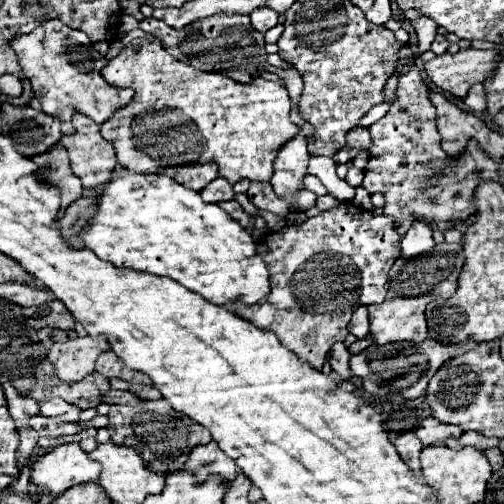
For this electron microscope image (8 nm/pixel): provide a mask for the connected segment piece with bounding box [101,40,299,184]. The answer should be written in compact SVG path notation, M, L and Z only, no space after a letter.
M159 40L145 42L139 52L127 46L101 70L101 76L115 88L135 90L133 102L117 110L105 126L101 124L101 134L107 142L113 142L115 154L119 124L127 126L131 118L141 116L147 108L177 108L197 124L205 140L201 156L197 156L197 164L215 162L219 166L219 176L227 178L231 184L245 178L269 182L277 152L287 144L287 140L299 134L299 126L289 118L289 94L281 82L257 78L251 84L241 84L217 72L201 72L169 56Z

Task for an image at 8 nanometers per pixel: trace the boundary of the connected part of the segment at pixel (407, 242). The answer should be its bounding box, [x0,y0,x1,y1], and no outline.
[401,220,435,258]

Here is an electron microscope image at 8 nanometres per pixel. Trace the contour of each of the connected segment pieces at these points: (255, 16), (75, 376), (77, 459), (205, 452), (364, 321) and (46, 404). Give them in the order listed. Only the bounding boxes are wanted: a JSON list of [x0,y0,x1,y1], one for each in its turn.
[[251,8,279,34],[47,336,109,382],[31,442,101,496],[183,442,237,480],[349,306,369,340],[39,398,79,422]]

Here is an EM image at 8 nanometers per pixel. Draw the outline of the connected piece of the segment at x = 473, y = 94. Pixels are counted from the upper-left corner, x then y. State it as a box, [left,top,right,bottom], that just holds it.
[463,84,485,112]

